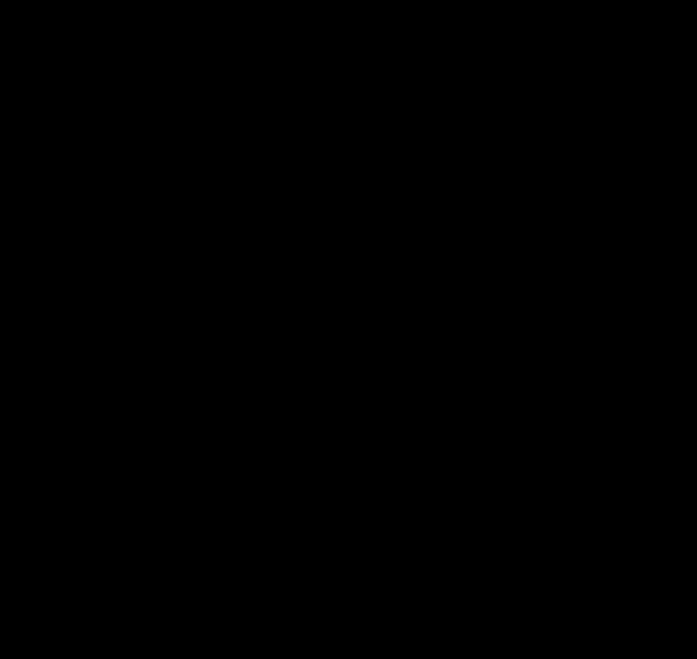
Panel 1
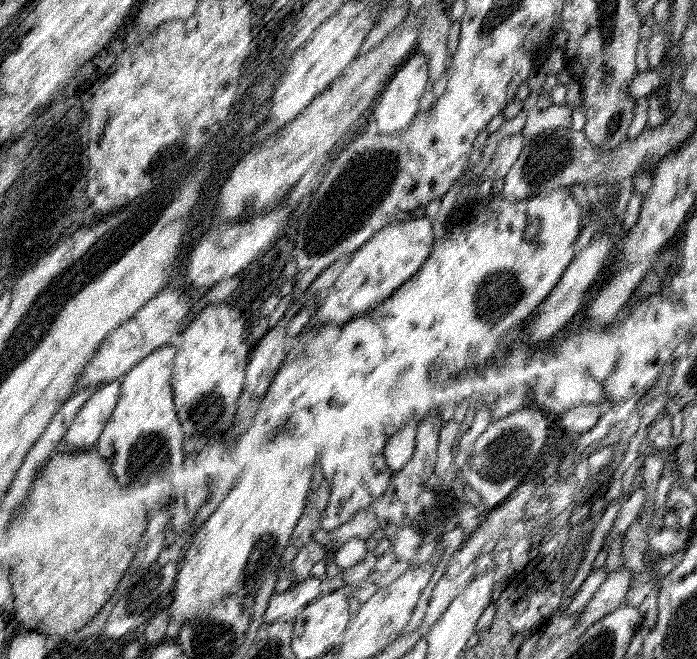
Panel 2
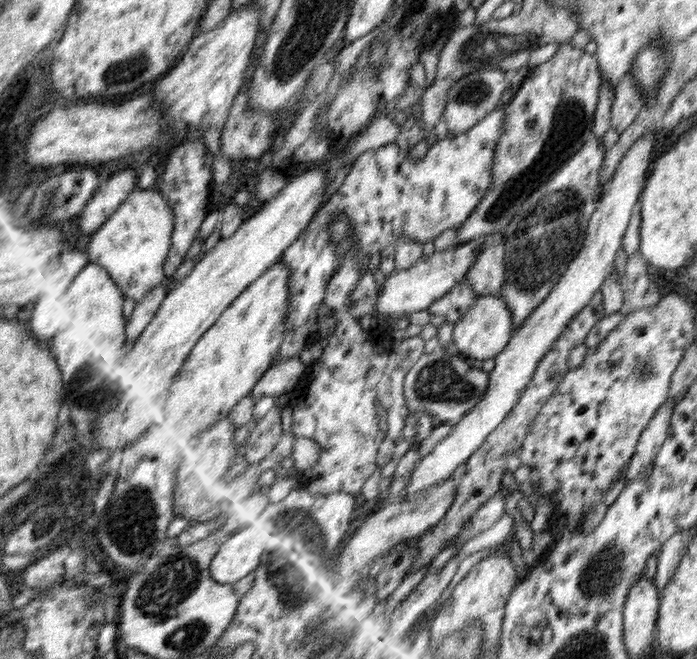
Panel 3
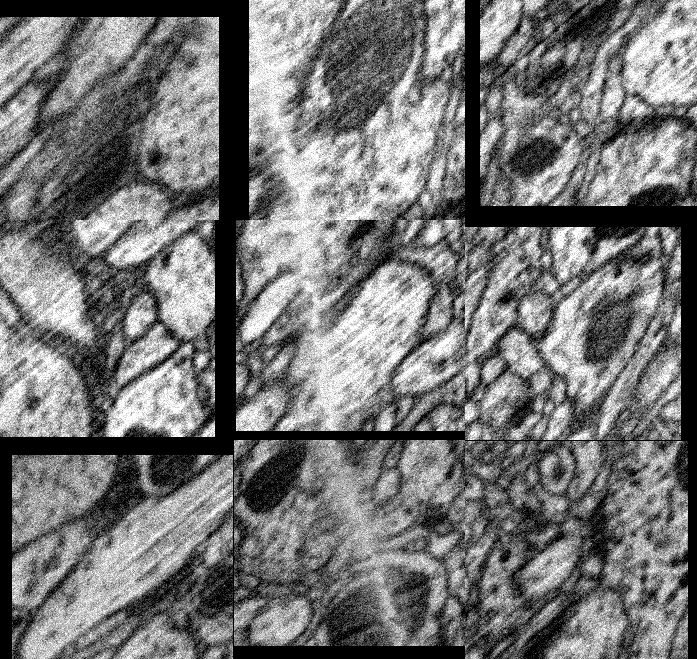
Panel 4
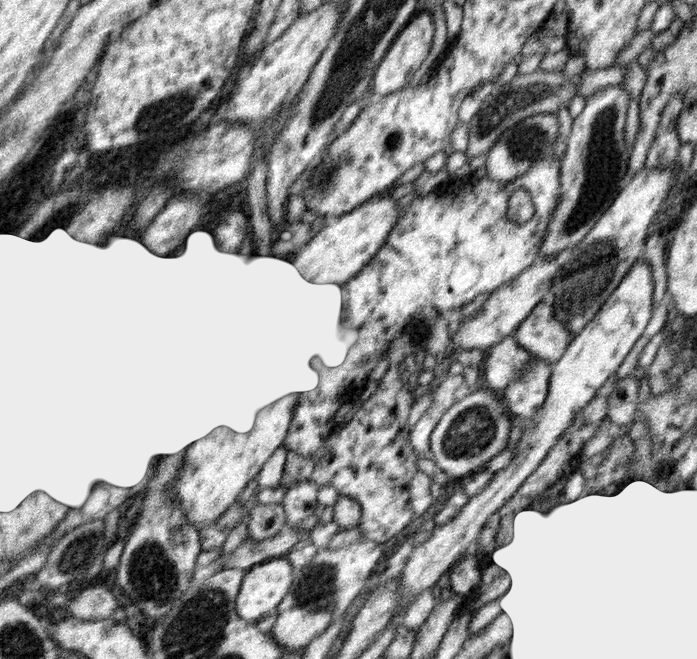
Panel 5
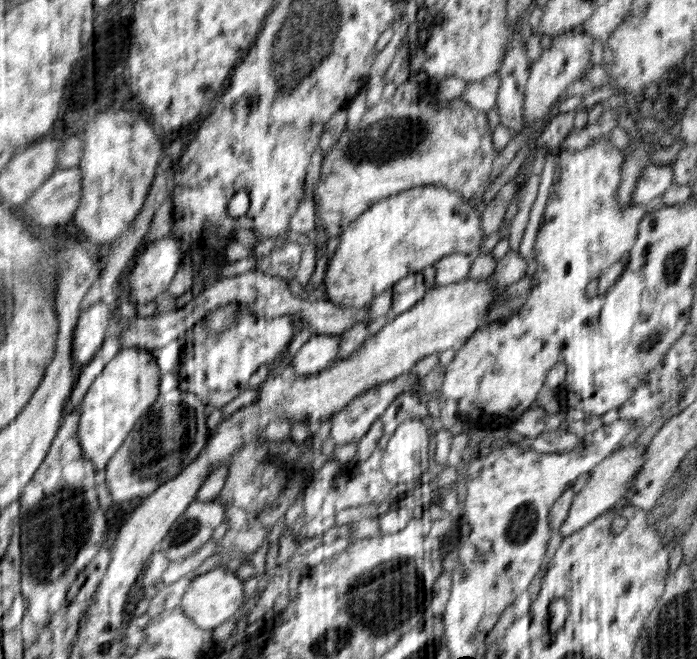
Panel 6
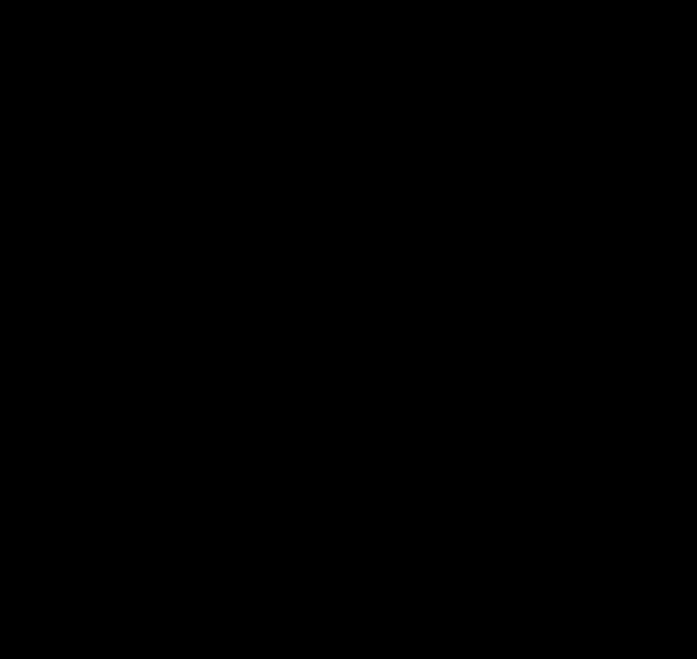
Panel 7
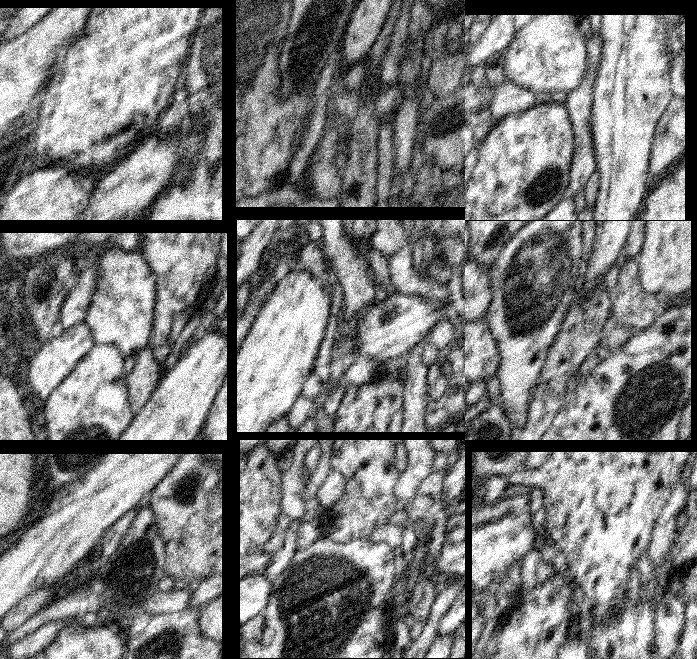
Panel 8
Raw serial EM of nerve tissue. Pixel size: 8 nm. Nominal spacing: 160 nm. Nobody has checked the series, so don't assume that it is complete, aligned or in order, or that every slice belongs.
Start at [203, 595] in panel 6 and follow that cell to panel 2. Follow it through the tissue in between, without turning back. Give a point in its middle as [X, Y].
[317, 631]

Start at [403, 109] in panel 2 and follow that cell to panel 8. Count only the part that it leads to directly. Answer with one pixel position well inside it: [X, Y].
[362, 32]

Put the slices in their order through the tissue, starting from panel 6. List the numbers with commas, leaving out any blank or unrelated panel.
6, 4, 8, 3, 5, 2

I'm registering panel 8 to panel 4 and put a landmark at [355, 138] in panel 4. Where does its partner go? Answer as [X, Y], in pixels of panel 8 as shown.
[243, 111]

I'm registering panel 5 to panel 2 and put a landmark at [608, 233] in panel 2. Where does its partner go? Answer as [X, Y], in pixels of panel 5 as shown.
[596, 218]

